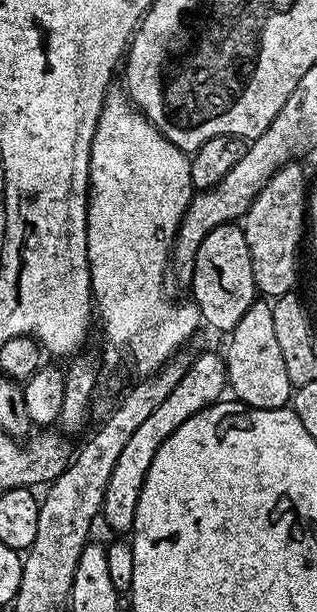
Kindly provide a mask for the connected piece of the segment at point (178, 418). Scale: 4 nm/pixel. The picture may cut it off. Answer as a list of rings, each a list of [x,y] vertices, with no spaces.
[[[205,351],[200,356],[194,358],[192,365],[183,373],[183,381],[171,389],[171,394],[164,399],[135,429],[135,434],[127,440],[127,445],[119,453],[119,461],[115,461],[115,469],[111,473],[111,481],[107,481],[107,493],[103,493],[103,505],[101,506],[100,518],[105,519],[105,523],[113,531],[132,532],[135,521],[135,508],[139,506],[139,493],[143,493],[143,481],[147,481],[147,469],[151,469],[151,461],[155,461],[155,453],[159,453],[159,445],[187,421],[187,417],[195,417],[203,409],[207,409],[211,404],[218,402],[222,398],[221,394],[226,394],[227,369],[225,368],[224,354],[213,351]]]

